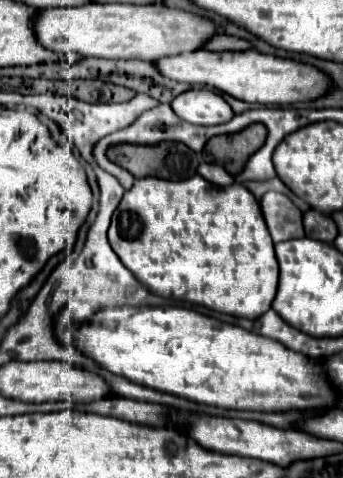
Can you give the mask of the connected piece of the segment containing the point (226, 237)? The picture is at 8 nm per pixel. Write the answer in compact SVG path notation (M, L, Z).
M202 176L172 182L158 178L138 178L124 194L112 214L108 230L110 246L122 264L152 292L164 298L180 298L216 312L258 318L276 296L278 262L274 242L266 230L258 200L242 186L210 186Z

